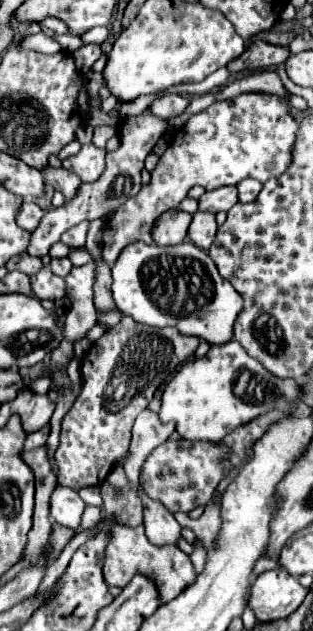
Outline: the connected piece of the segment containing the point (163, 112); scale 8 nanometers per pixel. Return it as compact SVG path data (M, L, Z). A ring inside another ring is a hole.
M167 93L167 95L155 99L149 105L149 113L155 115L155 117L159 117L159 119L169 119L169 117L181 115L187 105L189 105L189 97L175 95L175 93Z

